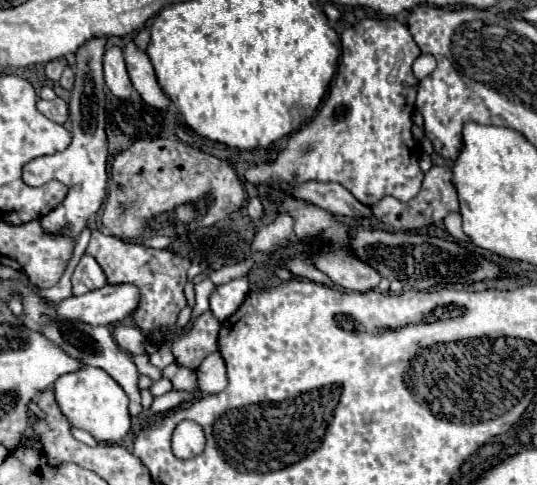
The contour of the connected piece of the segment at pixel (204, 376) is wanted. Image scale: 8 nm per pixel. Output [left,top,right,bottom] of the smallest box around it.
[198,352,226,394]

